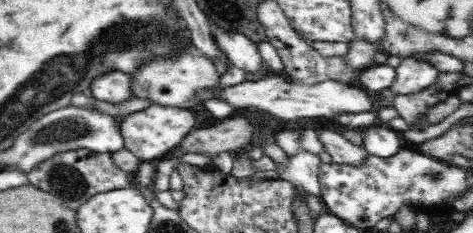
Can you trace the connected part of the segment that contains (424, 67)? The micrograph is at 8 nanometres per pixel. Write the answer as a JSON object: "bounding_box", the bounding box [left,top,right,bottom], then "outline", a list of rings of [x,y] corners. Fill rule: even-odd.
{"bounding_box":[377,57,439,109],"outline":[[[408,57],[395,68],[395,75],[392,85],[377,93],[379,105],[383,109],[394,108],[399,96],[410,96],[426,90],[425,88],[437,82],[439,72],[427,62]]]}

